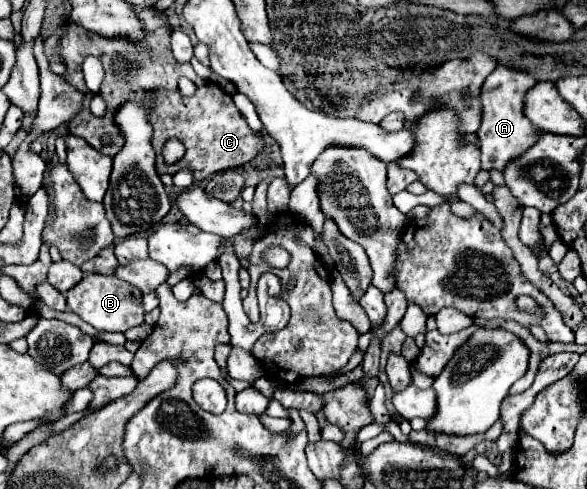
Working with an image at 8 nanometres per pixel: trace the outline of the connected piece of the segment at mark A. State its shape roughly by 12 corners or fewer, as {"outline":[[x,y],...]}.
{"outline":[[499,64],[481,86],[481,170],[535,142],[527,70]]}

